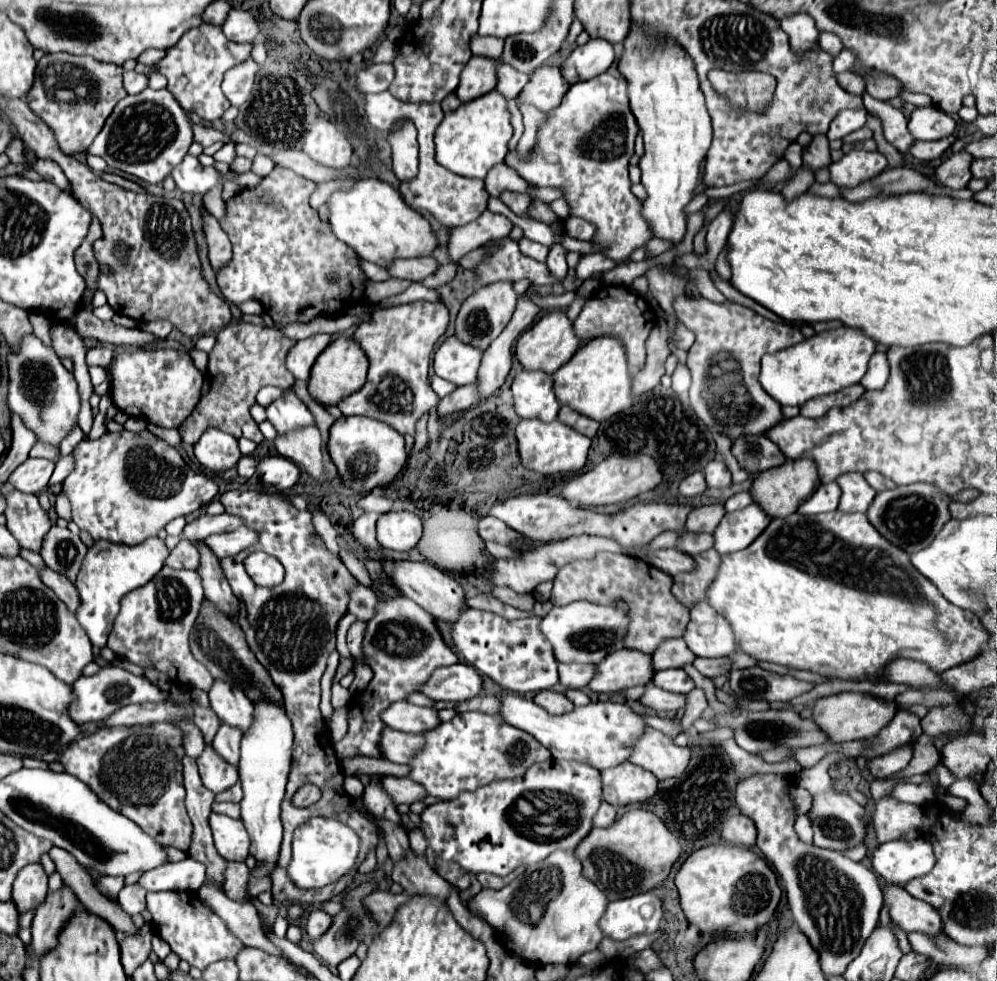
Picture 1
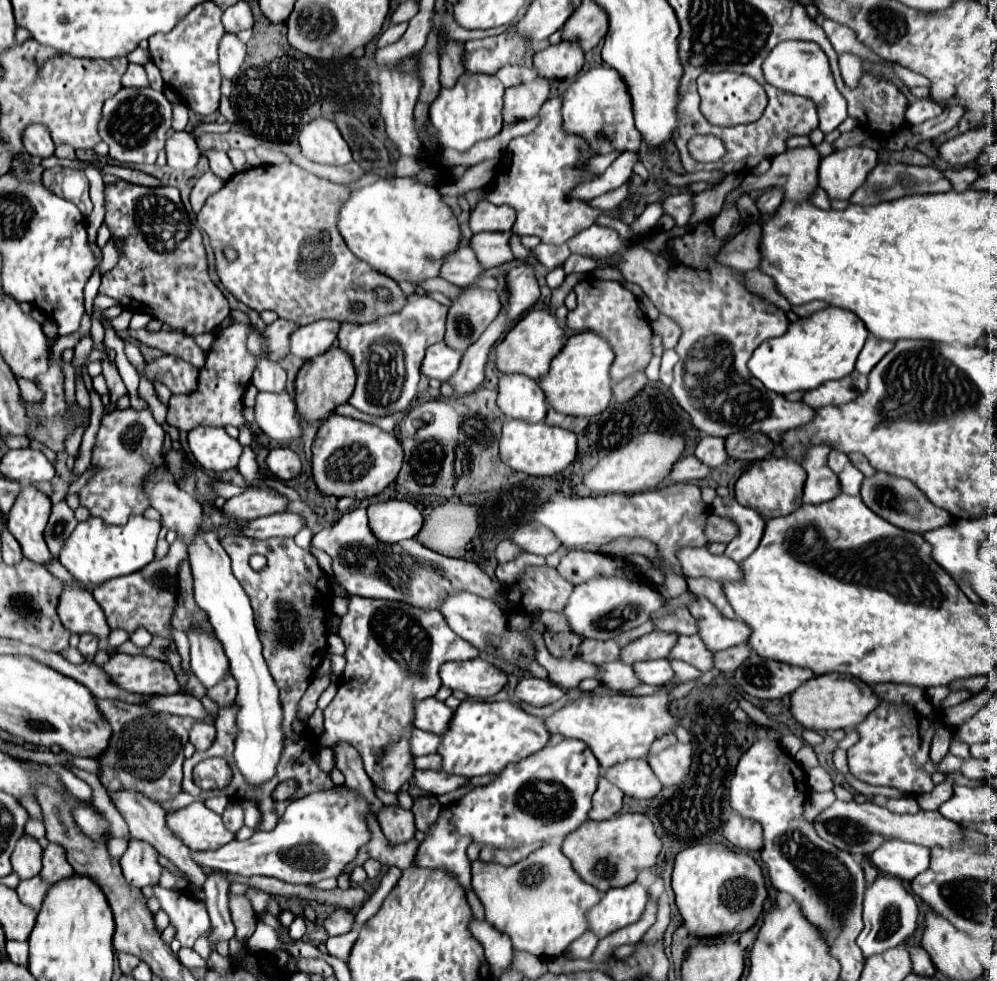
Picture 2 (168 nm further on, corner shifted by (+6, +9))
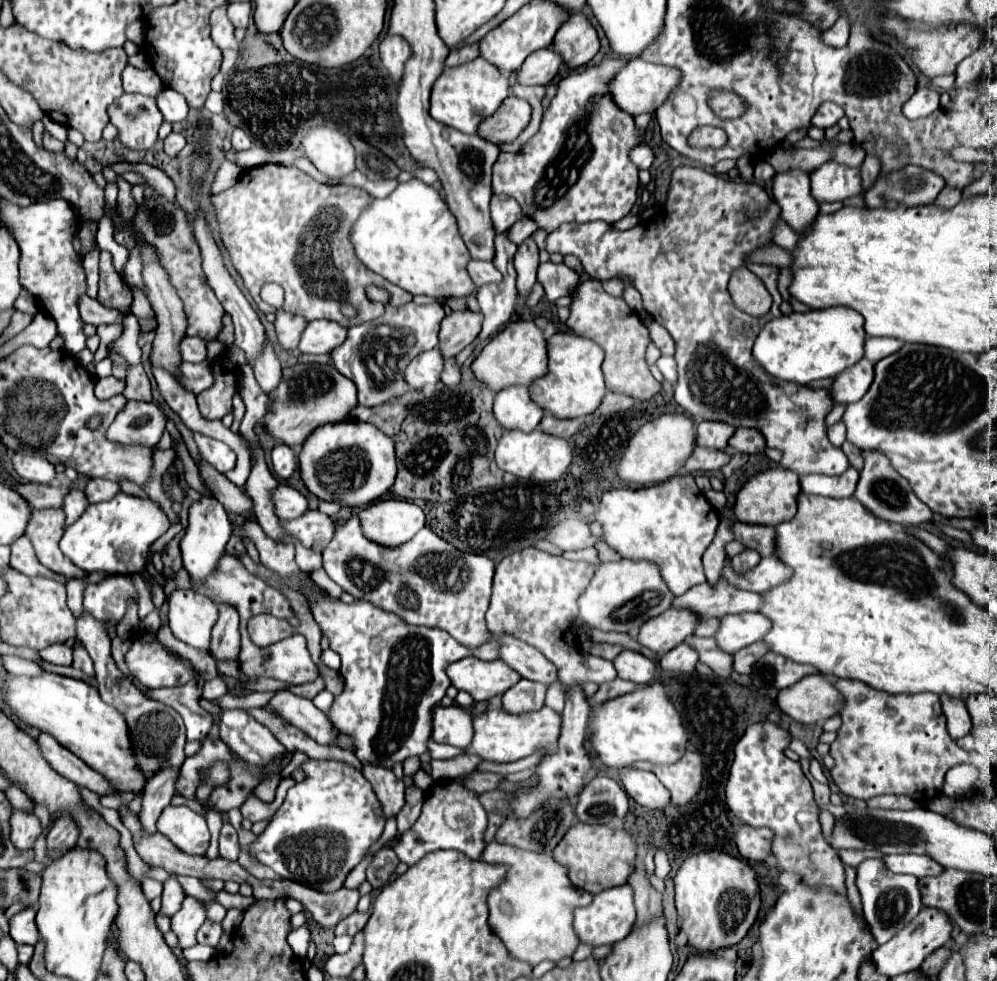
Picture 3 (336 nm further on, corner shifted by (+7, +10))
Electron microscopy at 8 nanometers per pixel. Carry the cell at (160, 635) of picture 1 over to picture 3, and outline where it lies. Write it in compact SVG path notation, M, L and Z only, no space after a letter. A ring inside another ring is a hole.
M115 575L105 577L103 581L89 585L85 589L83 607L99 617L99 621L121 621L127 613L127 605L131 601L139 601L139 593L135 583L129 575Z

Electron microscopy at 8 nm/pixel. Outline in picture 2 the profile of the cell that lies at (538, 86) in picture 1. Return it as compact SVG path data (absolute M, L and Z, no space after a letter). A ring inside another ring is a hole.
M536 78L534 82L508 88L504 94L504 110L502 110L504 124L534 118L542 108L542 104L548 100L548 94L550 84L544 78Z

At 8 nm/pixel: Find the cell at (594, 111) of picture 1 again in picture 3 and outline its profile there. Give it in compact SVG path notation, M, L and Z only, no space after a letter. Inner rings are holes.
M631 59L613 77L613 81L609 81L609 95L621 111L629 113L631 117L637 117L641 113L655 113L655 109L667 99L667 95L675 89L677 83L679 83L679 73L675 73L673 69L665 69L661 65L653 65L643 59Z

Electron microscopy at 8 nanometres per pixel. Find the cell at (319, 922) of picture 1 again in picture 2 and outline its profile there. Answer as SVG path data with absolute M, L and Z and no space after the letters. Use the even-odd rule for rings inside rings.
M334 910L326 922L324 922L324 928L328 932L328 936L340 936L340 934L346 934L354 928L354 912L348 912L348 910Z

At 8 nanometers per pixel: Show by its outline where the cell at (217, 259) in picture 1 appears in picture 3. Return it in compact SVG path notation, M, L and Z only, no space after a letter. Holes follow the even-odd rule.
M223 161L223 165L217 169L217 173L215 173L215 177L213 177L213 183L211 183L211 195L221 193L221 191L233 187L233 185L237 183L237 179L239 179L239 173L241 173L241 169L235 167L235 163Z

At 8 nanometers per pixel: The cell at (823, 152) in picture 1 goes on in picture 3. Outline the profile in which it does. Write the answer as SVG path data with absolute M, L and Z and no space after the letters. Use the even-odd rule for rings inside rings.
M789 169L773 177L773 199L781 207L785 221L803 233L811 225L813 217L819 213L819 203L811 195L809 173L803 169Z

